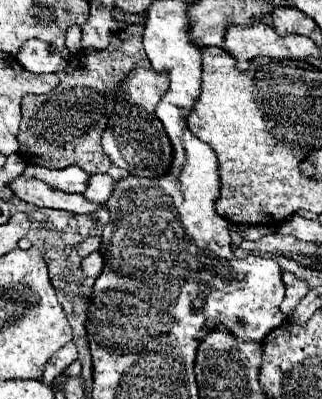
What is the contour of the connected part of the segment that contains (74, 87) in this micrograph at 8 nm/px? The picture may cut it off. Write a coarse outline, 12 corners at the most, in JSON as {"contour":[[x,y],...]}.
{"contour":[[142,27],[72,53],[58,87],[22,99],[18,155],[88,175],[118,81],[150,67]]}

